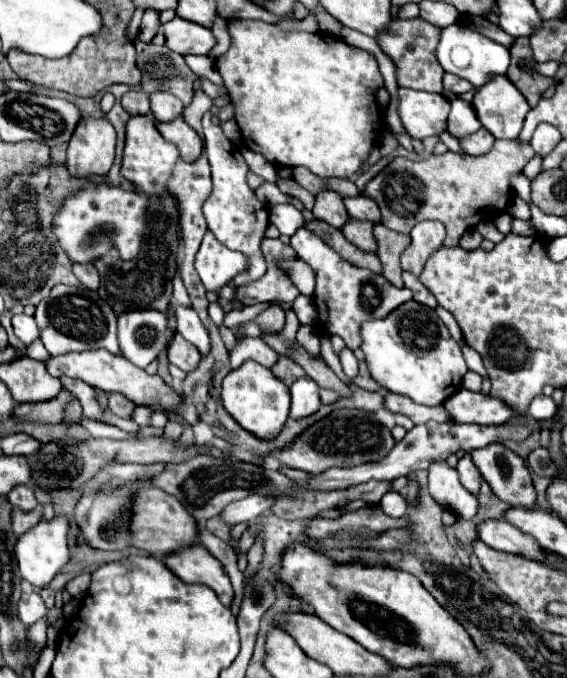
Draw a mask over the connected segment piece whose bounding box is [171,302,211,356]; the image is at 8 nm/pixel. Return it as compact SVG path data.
M171 302L171 306L175 308L177 312L177 330L179 334L189 340L201 356L207 356L209 350L211 350L211 344L209 344L209 334L205 330L205 326L201 324L197 312L193 308L183 308L179 306L177 302Z

